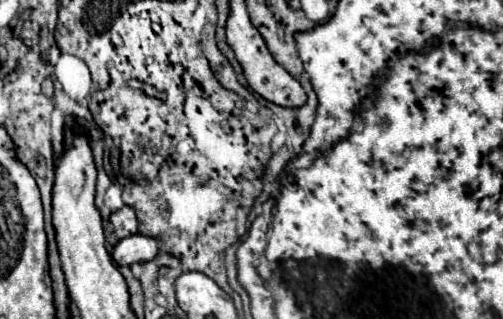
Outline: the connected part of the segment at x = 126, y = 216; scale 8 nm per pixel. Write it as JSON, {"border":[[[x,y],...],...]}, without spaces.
{"border":[[[123,207],[123,209],[115,211],[115,213],[111,213],[109,221],[111,221],[113,231],[115,231],[115,235],[119,239],[137,233],[137,215],[135,215],[135,211],[131,207]]]}

